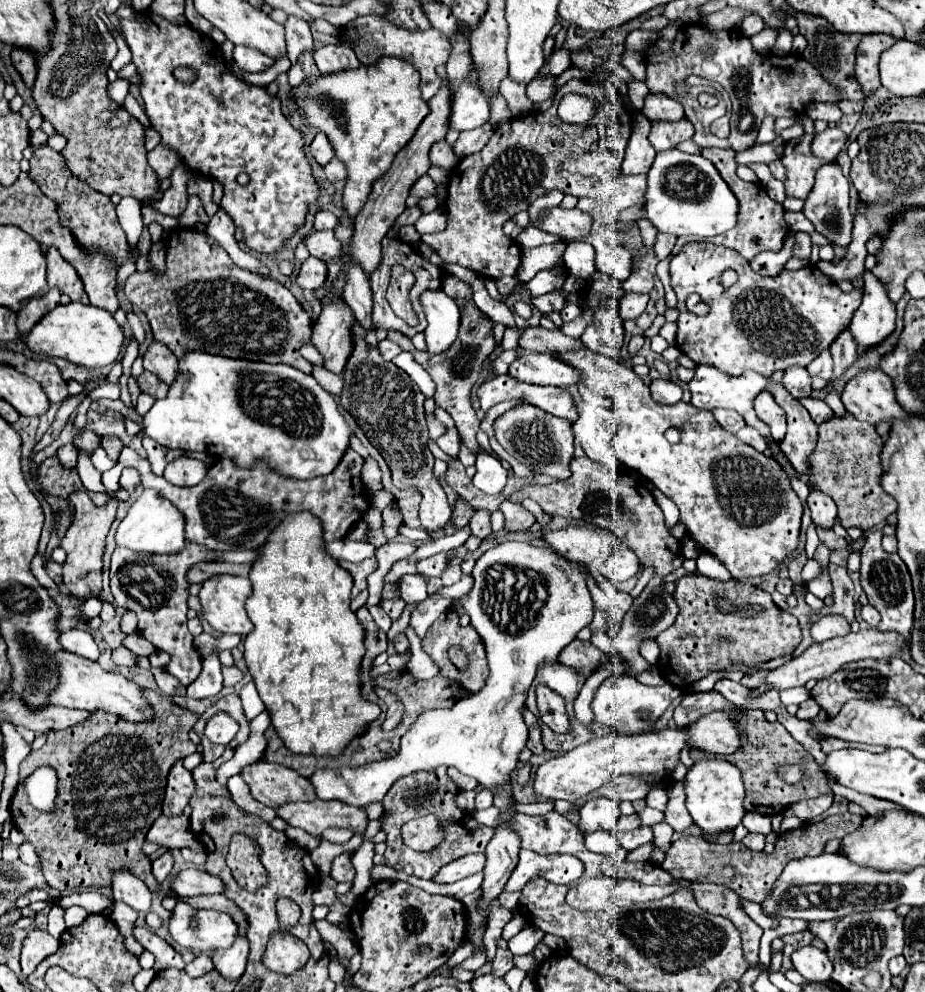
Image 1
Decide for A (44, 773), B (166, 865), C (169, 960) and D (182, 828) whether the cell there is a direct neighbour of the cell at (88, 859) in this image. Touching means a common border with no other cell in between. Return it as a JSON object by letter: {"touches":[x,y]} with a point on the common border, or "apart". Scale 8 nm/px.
{"A":{"touches":[56,789]},"B":{"touches":[153,874]},"C":"apart","D":{"touches":[150,826]}}

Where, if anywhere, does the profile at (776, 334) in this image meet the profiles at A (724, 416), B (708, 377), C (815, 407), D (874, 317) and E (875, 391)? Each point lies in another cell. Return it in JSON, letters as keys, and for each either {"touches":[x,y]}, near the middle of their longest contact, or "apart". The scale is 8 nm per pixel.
{"A":"apart","B":{"touches":[731,374]},"C":"apart","D":{"touches":[857,308]},"E":"apart"}

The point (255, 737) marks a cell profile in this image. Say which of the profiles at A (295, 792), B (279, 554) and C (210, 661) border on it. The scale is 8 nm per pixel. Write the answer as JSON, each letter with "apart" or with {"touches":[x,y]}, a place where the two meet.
{"A":{"touches":[249,764]},"B":{"touches":[268,716]},"C":"apart"}

